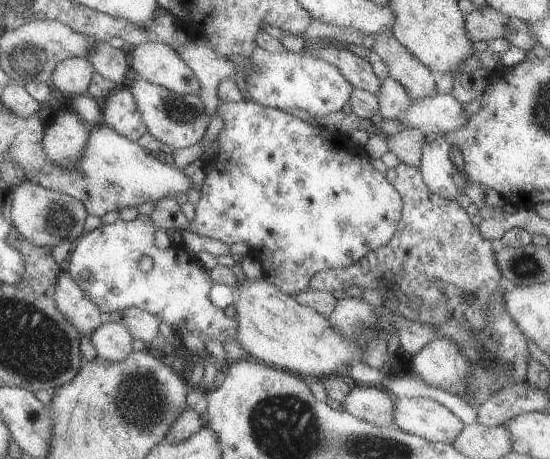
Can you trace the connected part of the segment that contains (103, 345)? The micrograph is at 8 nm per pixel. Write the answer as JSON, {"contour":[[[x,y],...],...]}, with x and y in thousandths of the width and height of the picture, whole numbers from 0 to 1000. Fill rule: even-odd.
{"contour":[[[200,684],[167,721],[164,734],[178,780],[185,784],[220,786],[240,765],[240,736],[229,708]]]}

